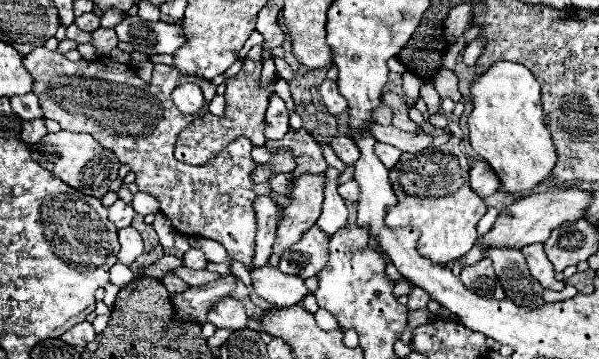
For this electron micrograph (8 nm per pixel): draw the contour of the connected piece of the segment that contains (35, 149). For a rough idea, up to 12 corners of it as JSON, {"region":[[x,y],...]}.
{"region":[[64,130],[30,146],[32,158],[82,194],[102,198],[116,154]]}

